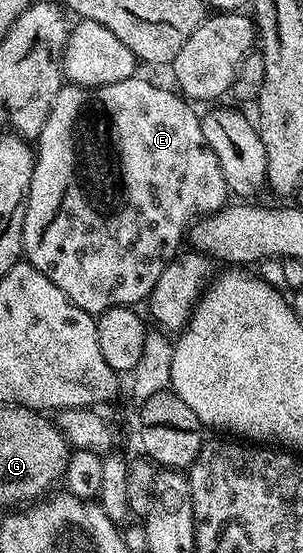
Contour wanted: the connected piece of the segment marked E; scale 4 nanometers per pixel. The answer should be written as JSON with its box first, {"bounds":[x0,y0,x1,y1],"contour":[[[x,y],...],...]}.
{"bounds":[22,75,228,314],"contour":[[[137,75],[129,76],[124,82],[112,82],[108,86],[82,88],[78,84],[67,83],[56,94],[56,102],[52,102],[52,110],[44,122],[40,134],[36,137],[36,159],[34,173],[30,183],[30,193],[26,199],[26,213],[22,227],[22,250],[25,259],[40,274],[52,278],[60,290],[80,310],[97,314],[116,306],[138,306],[138,303],[149,297],[156,286],[160,274],[164,274],[164,266],[178,255],[184,244],[191,224],[201,220],[203,216],[213,216],[222,211],[228,203],[226,179],[220,170],[220,162],[216,162],[216,154],[212,154],[212,146],[204,138],[202,121],[199,113],[194,113],[195,105],[183,98],[177,91],[169,92],[150,80],[138,80]]]}

